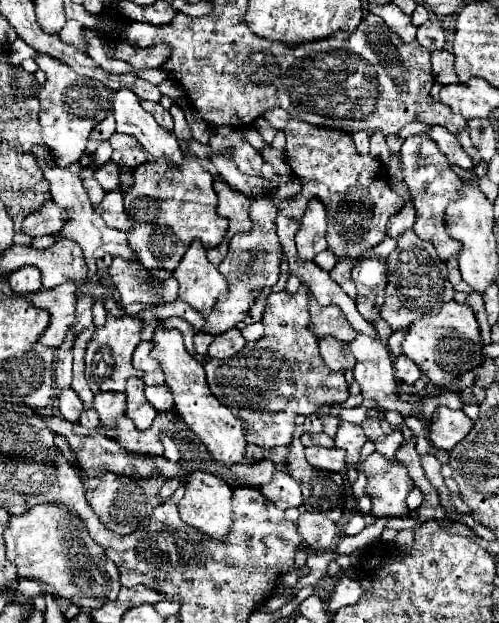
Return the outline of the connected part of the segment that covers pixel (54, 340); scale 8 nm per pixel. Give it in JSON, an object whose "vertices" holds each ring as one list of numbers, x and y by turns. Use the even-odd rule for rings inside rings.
{"vertices":[[66,282,60,284,58,288,40,290,30,296,30,302,36,308,42,308,50,314,50,324,48,330,44,330,44,334,40,336,40,344,58,348,64,340,68,326,74,322,74,306,76,306,74,284]]}

